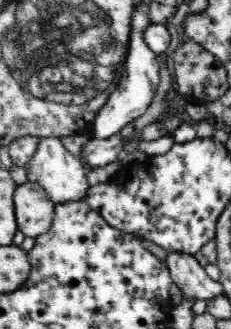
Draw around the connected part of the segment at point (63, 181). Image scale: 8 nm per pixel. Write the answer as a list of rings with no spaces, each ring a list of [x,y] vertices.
[[[41,137],[36,152],[24,167],[27,180],[38,183],[56,205],[66,201],[84,199],[87,190],[91,187],[86,180],[87,169],[78,157],[66,149],[60,137]]]

